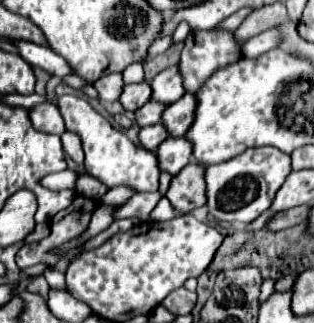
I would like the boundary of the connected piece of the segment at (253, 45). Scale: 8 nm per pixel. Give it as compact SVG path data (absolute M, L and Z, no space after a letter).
M273 28L249 38L243 43L243 54L247 58L257 58L281 42L281 33Z

